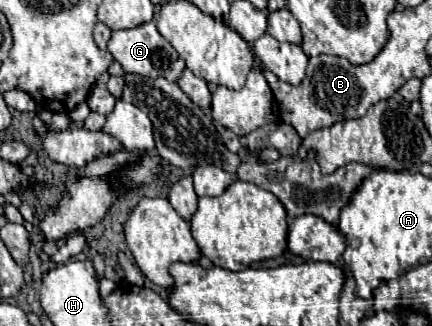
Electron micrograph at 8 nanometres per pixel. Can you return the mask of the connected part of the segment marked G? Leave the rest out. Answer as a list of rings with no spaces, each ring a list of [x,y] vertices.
[[[156,19],[150,23],[138,25],[134,29],[122,29],[112,31],[112,39],[108,43],[108,51],[114,55],[114,59],[122,65],[126,73],[138,73],[142,77],[166,77],[168,81],[178,81],[180,73],[186,69],[184,59],[176,53],[176,49],[158,33]]]

